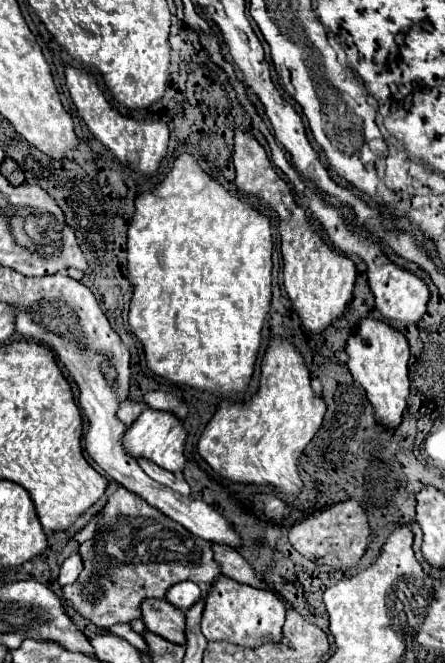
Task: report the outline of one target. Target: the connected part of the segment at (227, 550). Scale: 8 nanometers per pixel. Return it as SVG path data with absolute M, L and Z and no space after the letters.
M211 543L211 551L213 551L213 559L219 563L223 575L227 575L239 583L245 583L245 585L269 589L261 581L261 577L255 575L255 571L249 567L249 563L233 547L221 545L221 543Z

